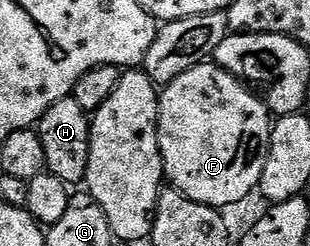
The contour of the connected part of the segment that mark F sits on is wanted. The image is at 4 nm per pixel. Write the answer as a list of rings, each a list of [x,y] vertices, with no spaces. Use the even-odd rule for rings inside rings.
[[[207,61],[180,73],[176,81],[161,88],[158,101],[158,144],[162,154],[164,175],[173,190],[182,192],[192,201],[209,207],[227,209],[233,203],[255,194],[268,157],[272,115],[265,102],[258,99],[239,81],[213,61]]]

